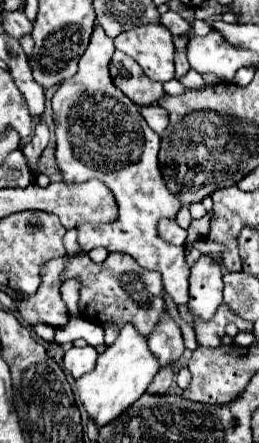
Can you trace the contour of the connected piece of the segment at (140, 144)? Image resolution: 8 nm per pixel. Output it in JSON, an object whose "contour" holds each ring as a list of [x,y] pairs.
{"contour":[[[101,25],[93,29],[93,35],[89,39],[89,47],[79,59],[79,71],[65,79],[65,83],[59,85],[59,89],[53,95],[53,113],[55,113],[55,135],[57,135],[57,165],[63,171],[63,177],[67,183],[83,183],[89,179],[103,181],[115,195],[119,205],[119,219],[109,225],[79,225],[77,227],[77,241],[83,251],[91,251],[95,247],[105,247],[107,251],[121,251],[131,255],[141,267],[159,271],[163,275],[165,291],[173,297],[177,305],[187,305],[189,301],[189,265],[185,261],[185,247],[175,247],[171,243],[165,243],[157,237],[157,223],[163,217],[173,219],[179,211],[179,199],[173,195],[161,177],[157,153],[159,153],[159,135],[145,123],[145,119],[139,113],[139,107],[121,93],[111,77],[109,77],[109,61],[115,51],[113,39],[109,39]]]}

